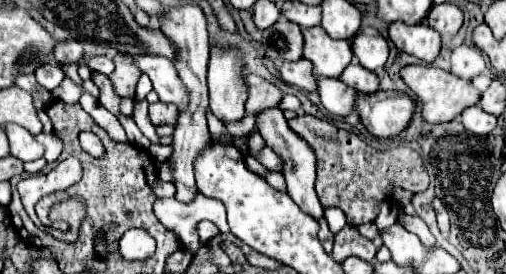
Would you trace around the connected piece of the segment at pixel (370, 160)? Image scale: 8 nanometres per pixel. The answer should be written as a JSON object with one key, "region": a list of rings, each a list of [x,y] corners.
{"region":[[[310,114],[288,120],[288,126],[316,152],[316,192],[320,204],[324,208],[336,206],[344,210],[348,224],[352,226],[374,222],[378,216],[378,204],[390,200],[392,188],[398,186],[410,192],[424,192],[428,188],[428,172],[422,164],[422,158],[408,146],[396,146],[380,152],[370,148],[356,134],[338,130]]]}

